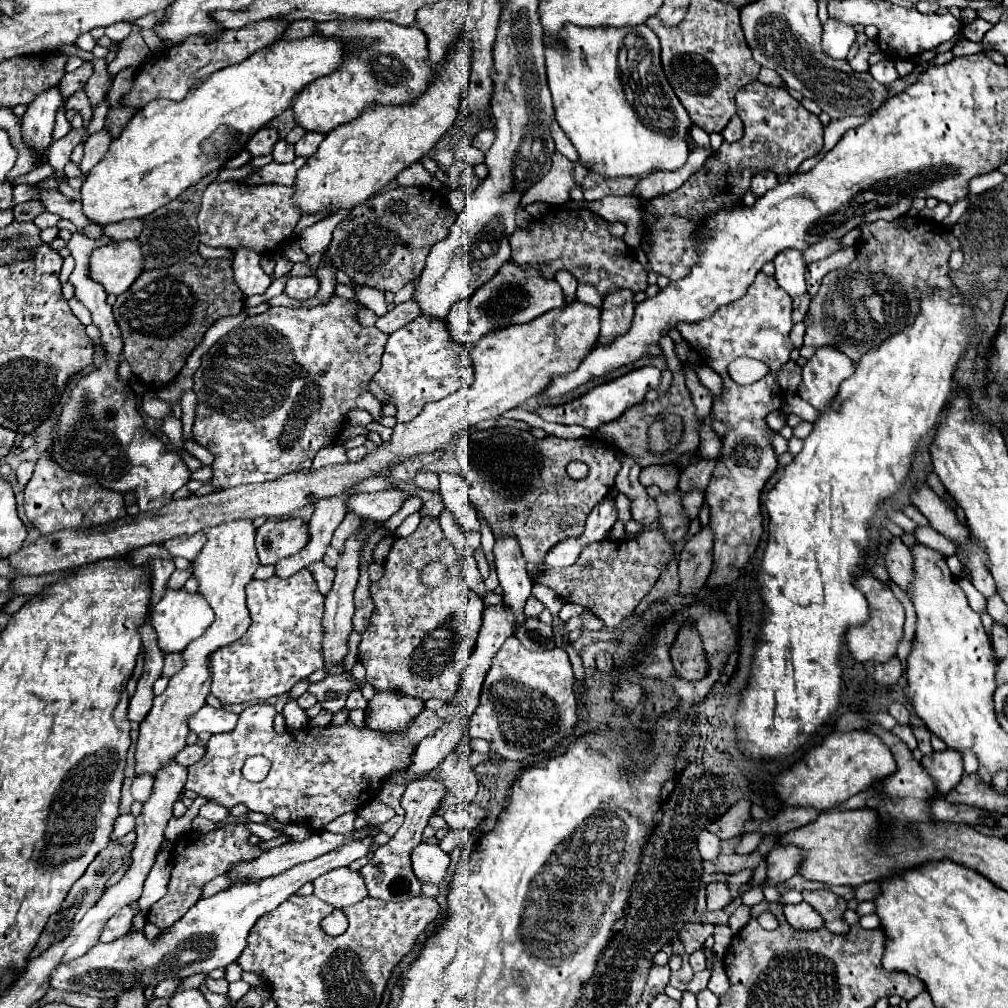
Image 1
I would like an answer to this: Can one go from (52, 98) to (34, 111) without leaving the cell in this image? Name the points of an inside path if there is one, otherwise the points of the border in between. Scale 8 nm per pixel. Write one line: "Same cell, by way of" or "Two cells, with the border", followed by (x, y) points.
Same cell, by way of (52, 99), (44, 103)

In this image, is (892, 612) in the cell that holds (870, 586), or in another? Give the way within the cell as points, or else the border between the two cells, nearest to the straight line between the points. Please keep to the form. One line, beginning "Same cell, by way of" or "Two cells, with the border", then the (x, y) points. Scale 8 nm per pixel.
Same cell, by way of (878, 601)

